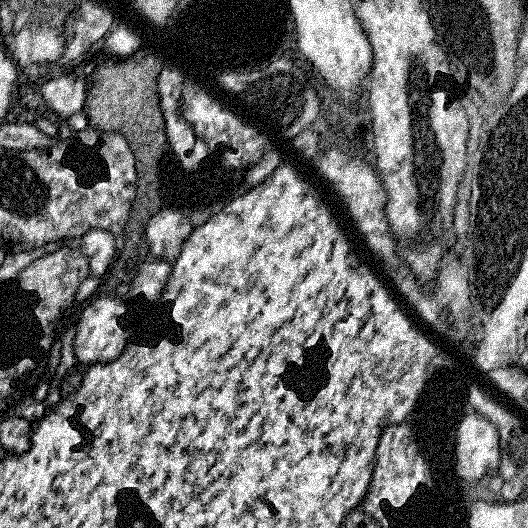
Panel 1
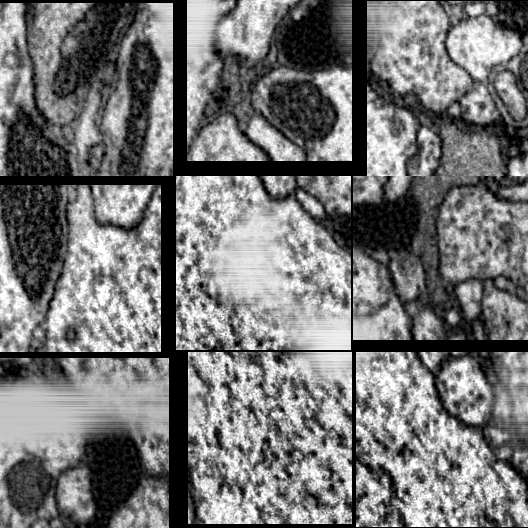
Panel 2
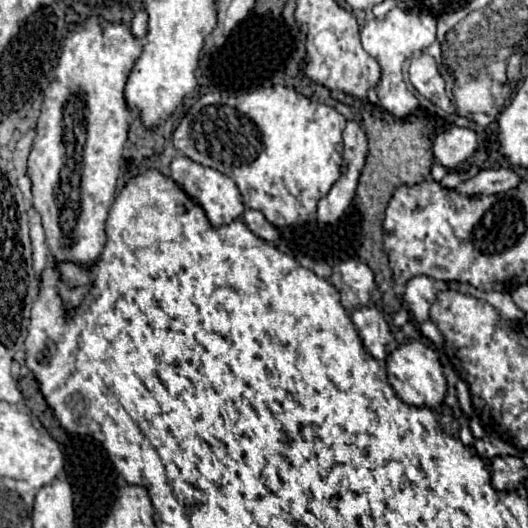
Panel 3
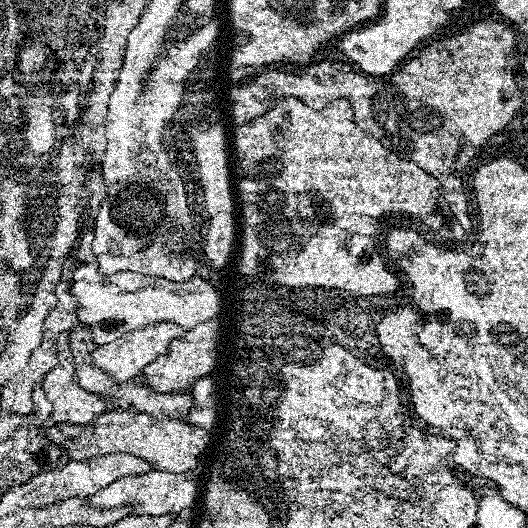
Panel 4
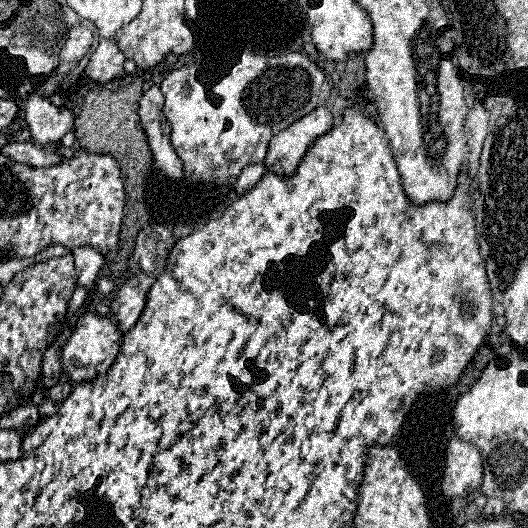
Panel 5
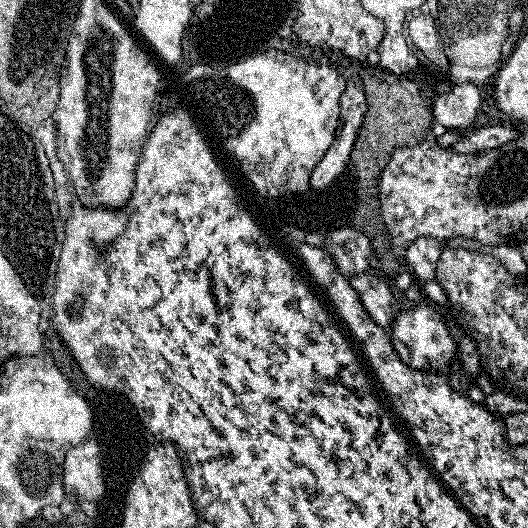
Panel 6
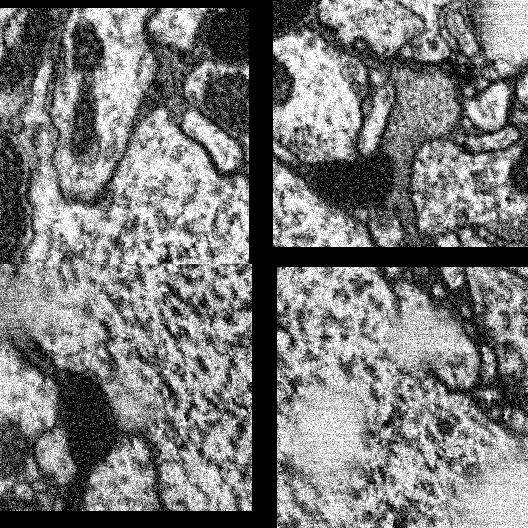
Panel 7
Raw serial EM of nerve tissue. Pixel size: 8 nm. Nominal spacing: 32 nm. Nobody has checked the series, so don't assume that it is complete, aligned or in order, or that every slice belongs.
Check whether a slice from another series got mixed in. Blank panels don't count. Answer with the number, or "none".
4

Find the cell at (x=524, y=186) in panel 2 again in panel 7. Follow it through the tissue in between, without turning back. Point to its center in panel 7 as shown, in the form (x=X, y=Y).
(x=502, y=140)

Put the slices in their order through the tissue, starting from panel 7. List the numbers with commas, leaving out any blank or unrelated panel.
7, 2, 5, 6, 3, 1

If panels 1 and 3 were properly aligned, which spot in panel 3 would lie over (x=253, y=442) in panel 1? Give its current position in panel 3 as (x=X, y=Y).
(x=275, y=494)

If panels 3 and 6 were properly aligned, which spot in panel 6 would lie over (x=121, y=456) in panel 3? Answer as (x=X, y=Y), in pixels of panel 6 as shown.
(x=149, y=410)

